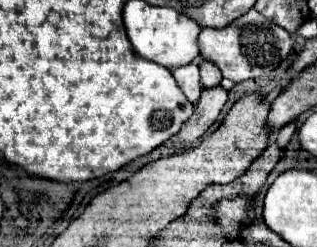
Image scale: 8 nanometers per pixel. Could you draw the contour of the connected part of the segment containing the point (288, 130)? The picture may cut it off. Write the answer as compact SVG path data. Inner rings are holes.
M288 123L284 129L280 129L280 131L274 135L274 139L276 139L276 145L278 145L280 149L282 149L282 147L286 147L286 143L290 141L290 137L292 137L294 129L296 129L296 123Z

